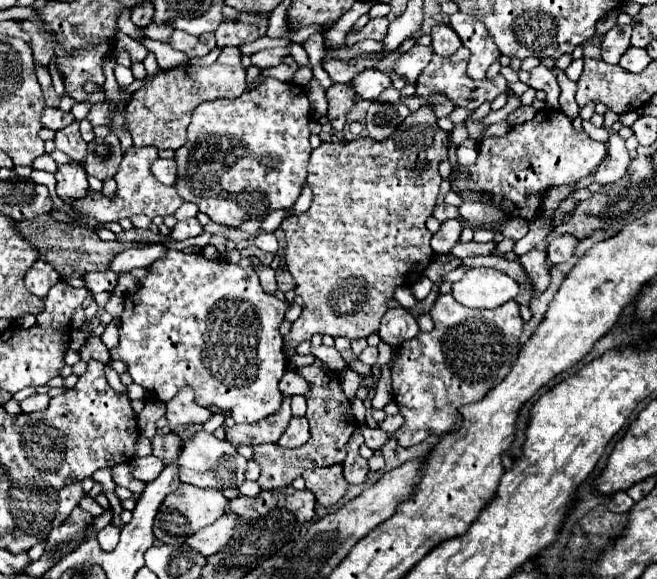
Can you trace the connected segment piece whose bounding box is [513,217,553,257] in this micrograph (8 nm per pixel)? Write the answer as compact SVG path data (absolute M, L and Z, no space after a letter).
M539 217L529 223L529 233L515 243L515 255L521 257L523 253L529 253L531 249L539 247L543 239L553 231L553 219L551 217Z

